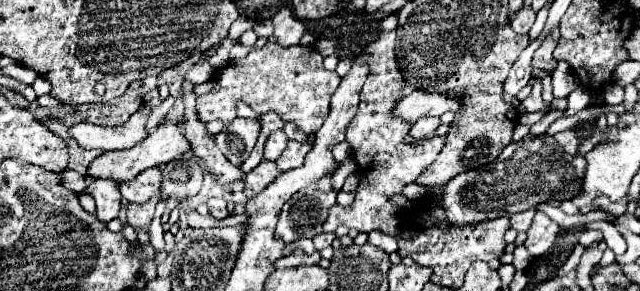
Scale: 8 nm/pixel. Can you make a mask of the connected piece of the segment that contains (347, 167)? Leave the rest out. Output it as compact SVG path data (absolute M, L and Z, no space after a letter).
M349 156L349 158L347 158L347 160L343 160L343 162L339 164L339 168L335 170L335 176L333 176L335 190L341 190L341 186L343 186L343 182L345 182L345 178L347 178L349 174L353 174L353 172L357 172L357 162L353 160L353 156Z

